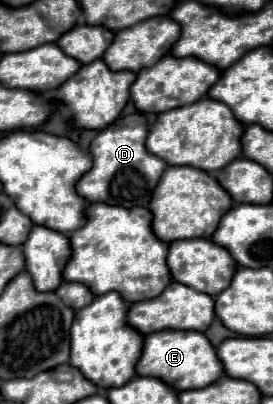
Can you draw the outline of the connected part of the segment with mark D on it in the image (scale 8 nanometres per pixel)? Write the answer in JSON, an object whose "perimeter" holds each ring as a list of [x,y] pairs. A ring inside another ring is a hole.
{"perimeter":[[[140,112],[122,116],[108,128],[100,130],[90,144],[94,166],[78,180],[76,186],[78,194],[88,202],[106,202],[124,208],[150,206],[152,194],[168,164],[146,150],[146,138],[148,138],[148,120]]]}

